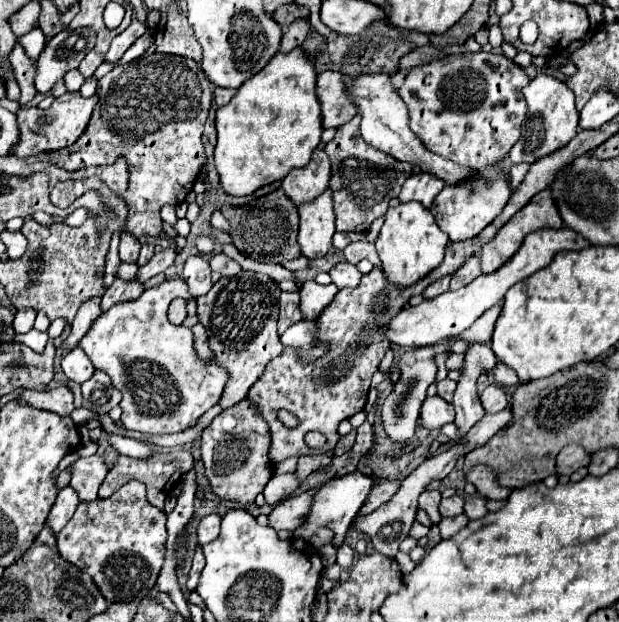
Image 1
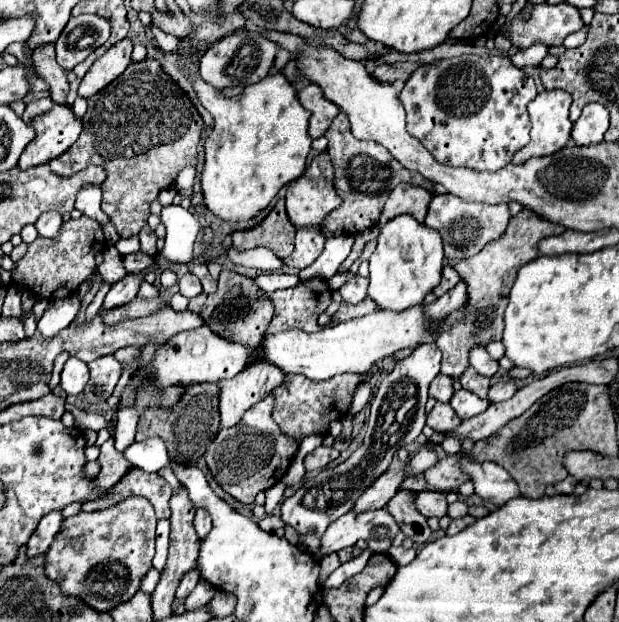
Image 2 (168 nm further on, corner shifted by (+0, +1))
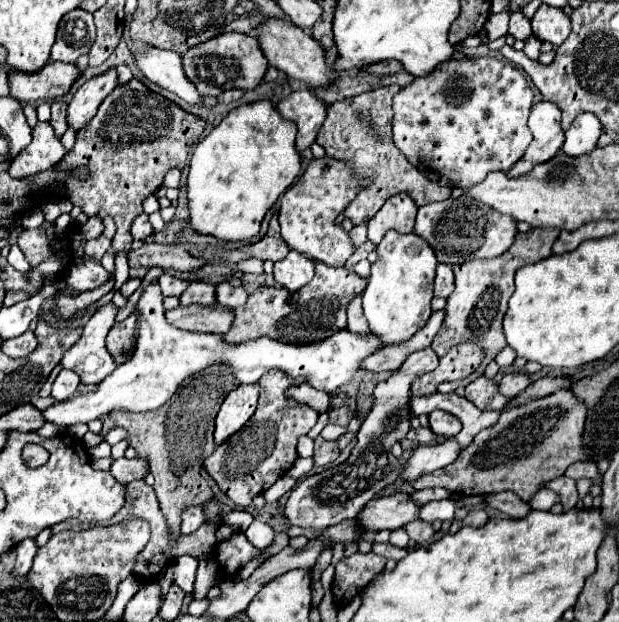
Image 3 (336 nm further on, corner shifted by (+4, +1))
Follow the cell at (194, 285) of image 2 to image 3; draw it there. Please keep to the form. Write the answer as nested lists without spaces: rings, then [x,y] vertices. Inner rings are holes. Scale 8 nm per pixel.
[[[163,274],[159,278],[159,286],[163,290],[163,296],[181,296],[181,292],[187,290],[187,284],[191,284],[189,280],[179,280],[171,274]]]

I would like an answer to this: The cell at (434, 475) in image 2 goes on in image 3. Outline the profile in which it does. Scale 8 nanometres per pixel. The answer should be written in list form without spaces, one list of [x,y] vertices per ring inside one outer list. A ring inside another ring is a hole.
[[[559,390],[525,406],[505,410],[497,424],[481,430],[475,440],[461,450],[455,462],[411,484],[415,490],[441,486],[457,494],[513,490],[521,500],[529,502],[543,484],[563,476],[569,464],[591,456],[591,448],[583,448],[585,416],[587,410],[571,396],[571,390]]]

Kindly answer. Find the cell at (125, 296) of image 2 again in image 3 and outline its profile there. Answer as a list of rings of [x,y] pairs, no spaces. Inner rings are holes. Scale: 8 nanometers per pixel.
[[[113,302],[97,308],[97,312],[85,324],[79,344],[71,346],[61,360],[63,368],[75,370],[83,384],[97,386],[117,368],[113,356],[105,348],[105,336],[113,326],[115,316],[117,306]]]

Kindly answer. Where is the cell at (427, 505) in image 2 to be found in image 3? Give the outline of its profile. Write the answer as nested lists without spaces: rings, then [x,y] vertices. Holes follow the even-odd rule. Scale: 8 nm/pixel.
[[[393,492],[385,498],[371,500],[363,512],[359,512],[359,522],[365,530],[377,532],[377,530],[395,530],[403,524],[419,518],[421,506],[411,498],[407,492]]]

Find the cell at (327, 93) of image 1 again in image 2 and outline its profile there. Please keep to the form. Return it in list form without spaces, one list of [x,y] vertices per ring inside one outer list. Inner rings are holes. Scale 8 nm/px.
[[[309,84],[299,92],[299,102],[303,104],[305,110],[311,112],[309,118],[309,136],[311,138],[319,138],[327,132],[331,120],[339,114],[339,108],[335,108],[335,104],[331,104],[323,92],[319,92],[317,84]]]

